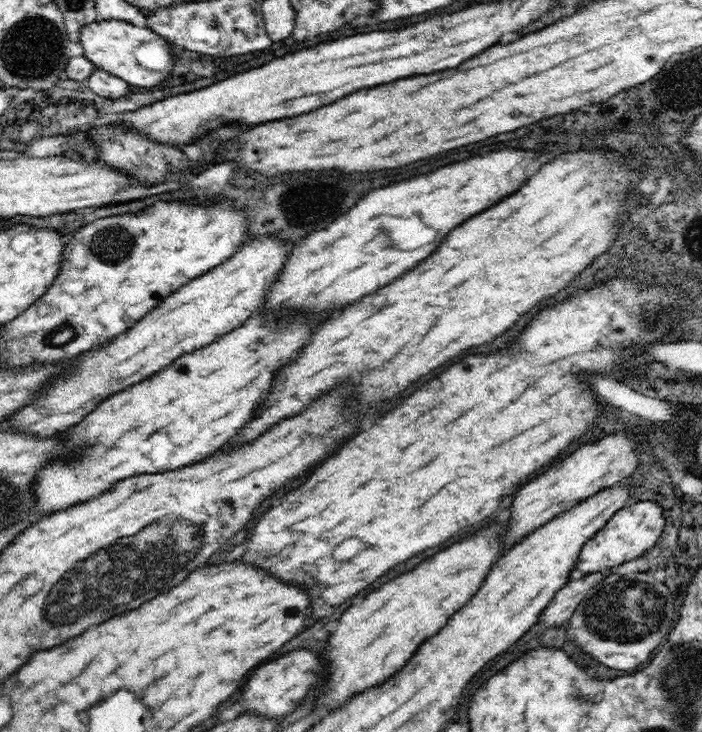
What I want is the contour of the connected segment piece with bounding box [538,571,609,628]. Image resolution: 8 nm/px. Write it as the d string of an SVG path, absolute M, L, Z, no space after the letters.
M609 571L587 574L578 580L569 580L566 586L558 590L558 594L554 594L556 596L554 602L550 602L548 610L542 610L542 616L538 616L538 620L546 628L566 624L570 616L574 614L574 610L578 608L579 602L582 602L582 598L586 598L588 590L594 584L598 584L606 573Z

